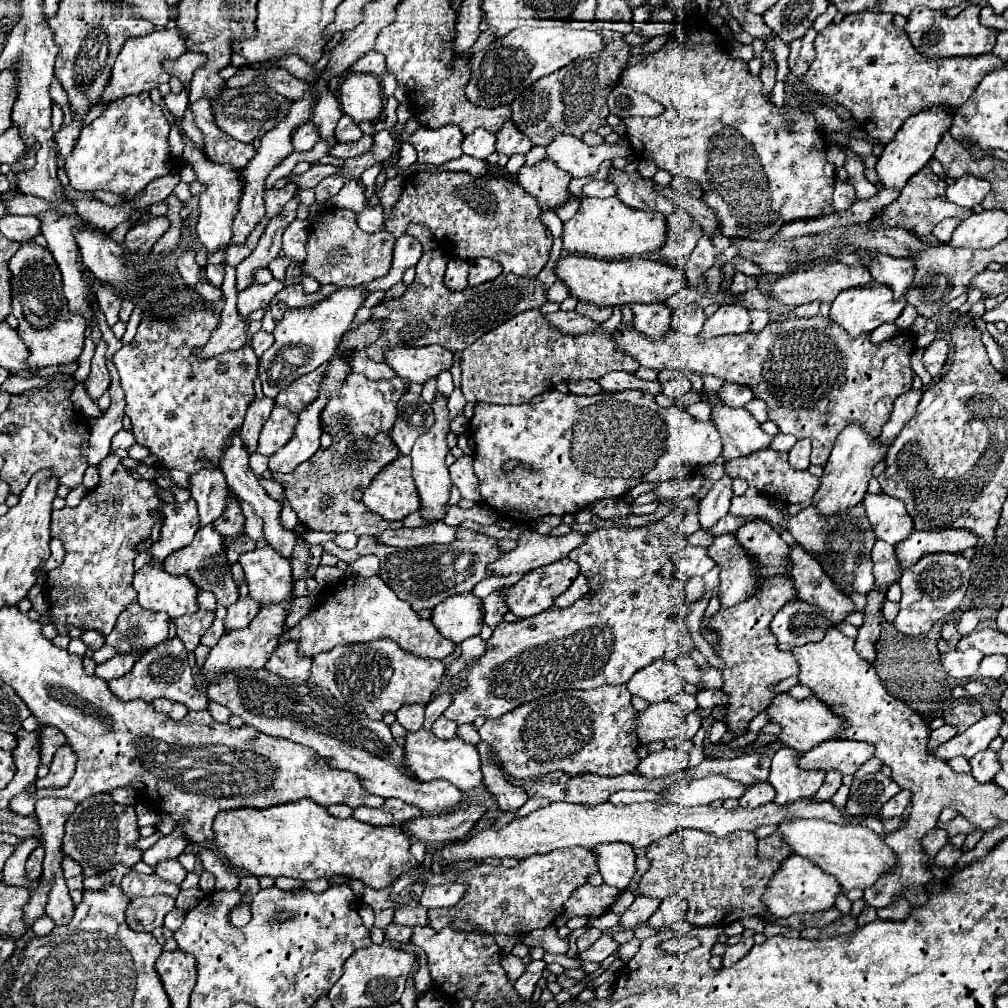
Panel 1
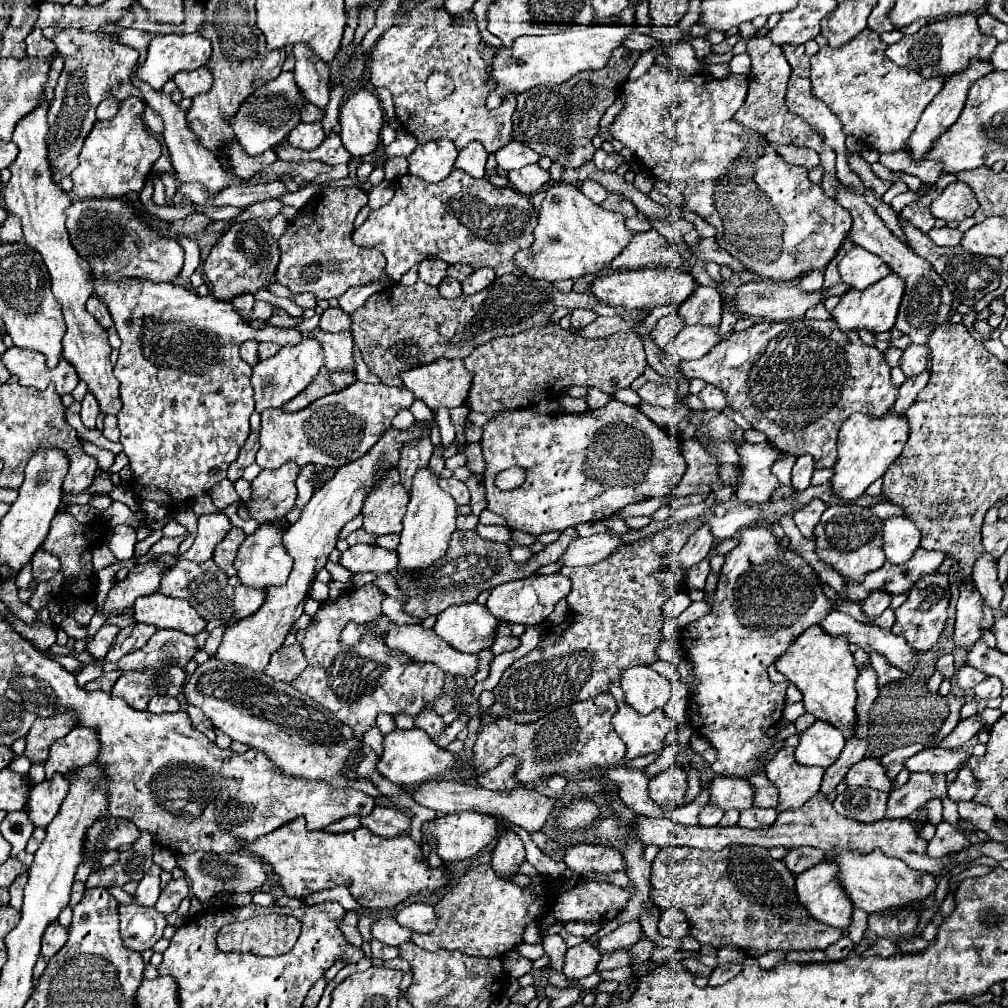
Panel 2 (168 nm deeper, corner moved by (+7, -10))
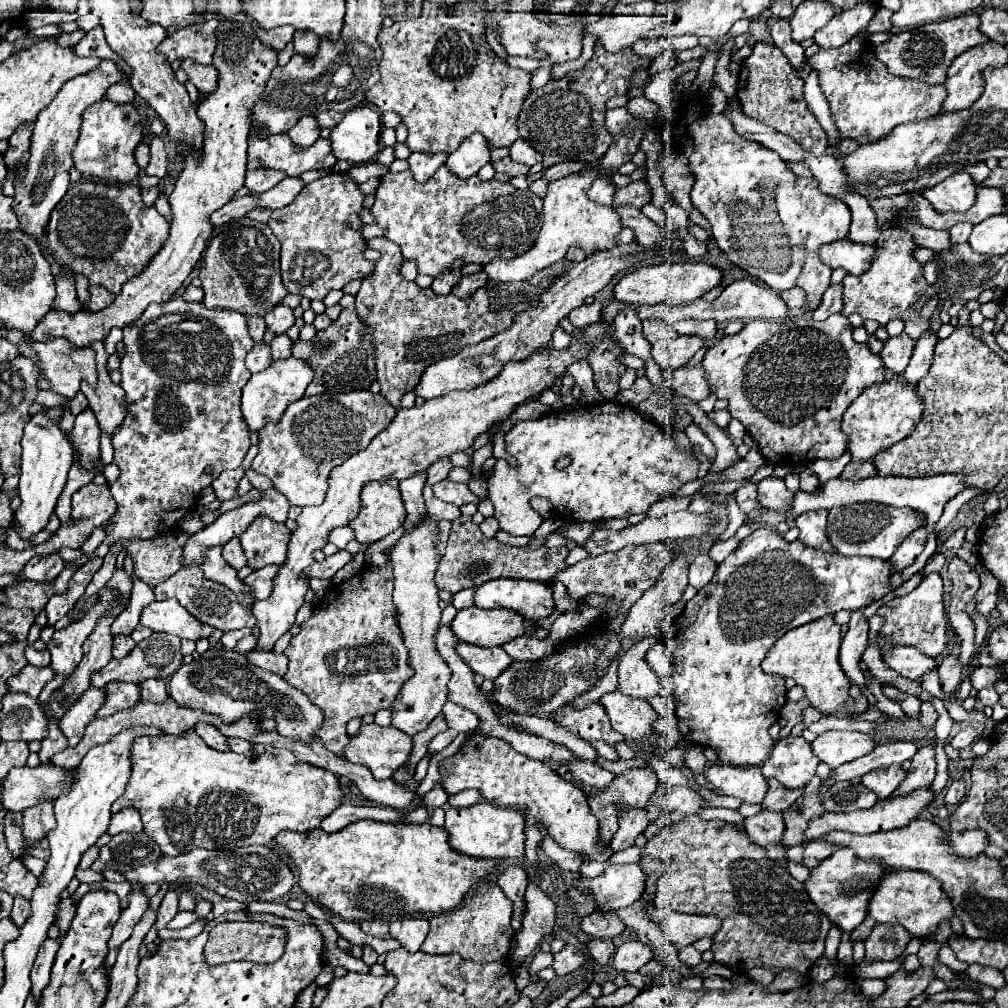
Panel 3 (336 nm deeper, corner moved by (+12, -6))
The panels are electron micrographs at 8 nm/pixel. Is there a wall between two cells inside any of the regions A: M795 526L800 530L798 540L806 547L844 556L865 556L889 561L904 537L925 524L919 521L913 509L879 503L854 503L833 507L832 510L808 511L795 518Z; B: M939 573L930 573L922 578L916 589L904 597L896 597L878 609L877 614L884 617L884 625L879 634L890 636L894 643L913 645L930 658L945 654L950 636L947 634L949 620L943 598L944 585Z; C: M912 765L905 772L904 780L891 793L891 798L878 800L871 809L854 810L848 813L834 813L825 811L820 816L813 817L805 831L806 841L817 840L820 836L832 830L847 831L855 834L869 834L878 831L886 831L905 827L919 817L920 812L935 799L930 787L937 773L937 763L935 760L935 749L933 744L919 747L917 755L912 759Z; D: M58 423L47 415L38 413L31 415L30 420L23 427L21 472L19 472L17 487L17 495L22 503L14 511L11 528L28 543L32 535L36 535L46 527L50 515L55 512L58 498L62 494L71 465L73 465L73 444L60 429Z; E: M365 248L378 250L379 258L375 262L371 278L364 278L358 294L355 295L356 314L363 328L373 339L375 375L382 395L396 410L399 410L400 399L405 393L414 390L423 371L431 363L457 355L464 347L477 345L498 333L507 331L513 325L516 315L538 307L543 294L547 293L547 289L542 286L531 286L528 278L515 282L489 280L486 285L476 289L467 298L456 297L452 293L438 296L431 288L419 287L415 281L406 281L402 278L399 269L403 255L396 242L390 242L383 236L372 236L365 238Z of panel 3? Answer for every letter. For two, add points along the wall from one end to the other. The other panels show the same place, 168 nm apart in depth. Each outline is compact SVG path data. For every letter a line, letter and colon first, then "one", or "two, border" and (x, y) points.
A: two, border (829, 510), (826, 515), (825, 533), (826, 538), (835, 551)
B: one
C: two, border (929, 788), (914, 790), (905, 796), (891, 796)
D: one
E: one

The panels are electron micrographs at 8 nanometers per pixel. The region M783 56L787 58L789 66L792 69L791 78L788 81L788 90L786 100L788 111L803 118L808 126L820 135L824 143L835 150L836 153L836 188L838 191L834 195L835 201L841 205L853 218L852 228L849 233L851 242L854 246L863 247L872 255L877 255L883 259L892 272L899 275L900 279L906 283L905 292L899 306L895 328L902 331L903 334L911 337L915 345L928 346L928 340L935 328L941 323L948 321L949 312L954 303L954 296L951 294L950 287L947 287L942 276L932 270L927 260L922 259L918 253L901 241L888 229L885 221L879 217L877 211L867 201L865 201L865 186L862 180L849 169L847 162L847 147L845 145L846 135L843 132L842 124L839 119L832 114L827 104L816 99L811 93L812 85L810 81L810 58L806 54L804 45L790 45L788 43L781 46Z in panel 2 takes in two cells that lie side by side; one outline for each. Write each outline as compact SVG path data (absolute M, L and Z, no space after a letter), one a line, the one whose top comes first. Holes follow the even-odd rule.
M785 43L781 46L781 50L792 69L791 78L788 81L786 100L784 100L784 103L787 104L788 111L791 111L792 114L799 118L803 118L804 122L807 122L808 126L820 135L820 138L823 139L824 143L827 143L827 146L831 147L832 150L835 150L836 180L842 183L842 185L846 185L847 189L854 191L855 194L865 193L866 188L863 186L864 184L861 182L862 180L856 175L856 173L853 173L853 171L849 169L849 162L847 162L848 150L845 145L846 135L843 132L842 124L839 122L839 119L837 119L835 114L832 114L832 111L827 107L827 104L822 103L820 99L816 99L811 93L810 58L806 54L805 46L795 46Z
M837 180L838 191L834 195L835 201L841 205L853 218L849 233L854 246L863 247L872 255L883 259L892 272L899 275L906 283L905 292L899 306L895 328L911 337L915 345L928 346L928 340L935 328L948 321L949 312L954 303L954 296L950 287L947 287L942 276L932 270L927 260L922 259L918 253L901 241L888 229L885 221L879 217L877 211L867 201L864 194L855 194Z

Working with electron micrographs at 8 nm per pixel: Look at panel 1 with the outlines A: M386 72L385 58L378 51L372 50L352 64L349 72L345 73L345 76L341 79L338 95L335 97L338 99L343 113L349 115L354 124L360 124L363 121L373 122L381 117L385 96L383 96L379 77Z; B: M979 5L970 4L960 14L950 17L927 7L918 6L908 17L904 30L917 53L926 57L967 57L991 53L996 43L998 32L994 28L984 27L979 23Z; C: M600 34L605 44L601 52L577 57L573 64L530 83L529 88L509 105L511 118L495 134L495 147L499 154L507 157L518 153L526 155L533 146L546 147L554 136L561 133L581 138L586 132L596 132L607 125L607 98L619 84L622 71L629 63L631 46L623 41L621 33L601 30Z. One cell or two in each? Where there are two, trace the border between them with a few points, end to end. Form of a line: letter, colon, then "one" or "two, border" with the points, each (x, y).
A: two, border (349, 71), (368, 72), (378, 78)
B: one
C: two, border (511, 118), (515, 126), (533, 145)

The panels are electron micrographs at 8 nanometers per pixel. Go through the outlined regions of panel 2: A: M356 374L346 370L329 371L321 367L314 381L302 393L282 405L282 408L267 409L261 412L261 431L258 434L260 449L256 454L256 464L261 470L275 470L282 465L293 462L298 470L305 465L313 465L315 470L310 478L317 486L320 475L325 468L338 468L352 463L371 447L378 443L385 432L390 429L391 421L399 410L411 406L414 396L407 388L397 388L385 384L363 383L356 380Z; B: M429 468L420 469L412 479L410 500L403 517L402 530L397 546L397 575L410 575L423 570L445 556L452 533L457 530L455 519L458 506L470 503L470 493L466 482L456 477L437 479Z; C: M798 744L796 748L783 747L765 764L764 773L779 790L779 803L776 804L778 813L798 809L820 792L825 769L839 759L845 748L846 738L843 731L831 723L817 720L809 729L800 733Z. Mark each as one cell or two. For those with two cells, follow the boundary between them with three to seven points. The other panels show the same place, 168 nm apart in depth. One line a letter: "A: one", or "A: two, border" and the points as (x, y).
A: two, border (356, 380), (340, 390), (316, 398), (298, 410), (281, 409)
B: two, border (438, 480), (437, 483), (457, 506)
C: two, border (796, 748), (794, 756), (797, 762), (821, 766), (824, 769)

